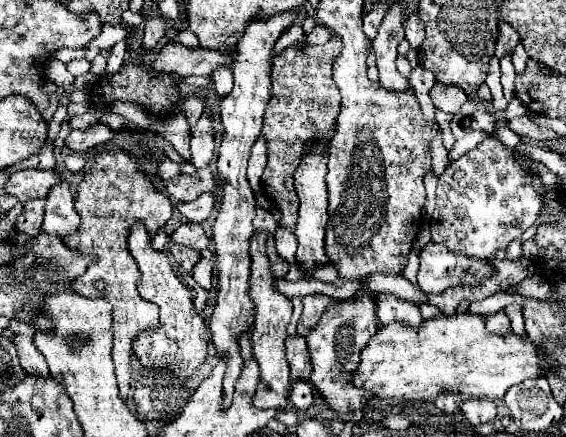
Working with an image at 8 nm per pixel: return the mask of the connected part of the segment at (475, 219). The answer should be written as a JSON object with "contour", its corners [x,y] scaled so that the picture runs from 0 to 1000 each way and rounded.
{"contour":[[[860,314],[846,336],[839,336],[839,346],[829,346],[822,359],[793,373],[776,405],[772,474],[761,492],[761,542],[769,556],[790,561],[804,579],[860,597],[882,570],[896,570],[899,556],[920,542],[931,519],[945,515],[949,497],[956,492],[956,469],[956,446],[938,428],[938,396],[910,378],[910,359],[878,314]]]}

